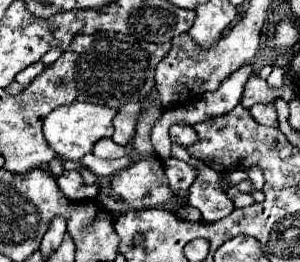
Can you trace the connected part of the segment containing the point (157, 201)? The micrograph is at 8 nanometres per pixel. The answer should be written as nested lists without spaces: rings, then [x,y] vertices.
[[[149,97],[143,101],[143,105],[145,105],[145,109],[143,109],[143,115],[139,117],[137,133],[135,133],[135,137],[131,141],[131,145],[135,147],[135,153],[139,157],[137,157],[137,161],[131,167],[127,167],[127,169],[123,169],[123,171],[119,171],[119,173],[115,173],[111,177],[111,191],[117,193],[117,197],[129,207],[129,211],[141,211],[141,209],[151,209],[151,207],[161,207],[161,205],[173,205],[175,207],[175,213],[177,213],[177,217],[181,221],[199,221],[201,219],[201,213],[197,209],[193,209],[191,205],[187,205],[185,201],[177,199],[175,193],[169,189],[167,175],[163,171],[163,163],[155,157],[155,149],[153,149],[153,145],[149,141],[151,127],[153,127],[153,123],[159,119],[159,115],[163,111]]]

